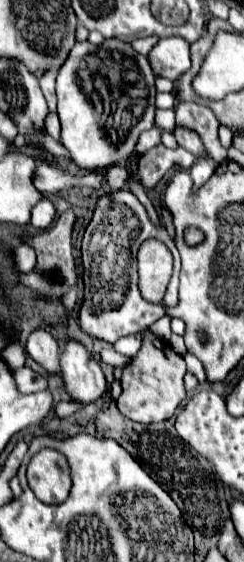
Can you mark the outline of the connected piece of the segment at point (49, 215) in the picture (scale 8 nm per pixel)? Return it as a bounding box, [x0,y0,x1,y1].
[31,199,55,229]

